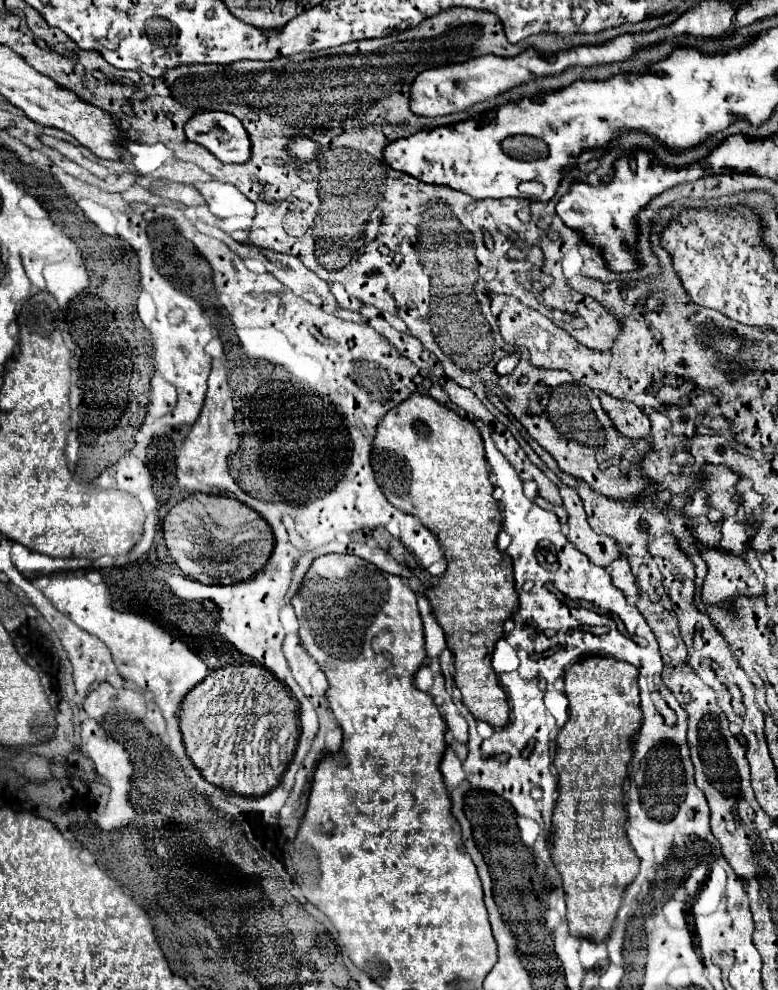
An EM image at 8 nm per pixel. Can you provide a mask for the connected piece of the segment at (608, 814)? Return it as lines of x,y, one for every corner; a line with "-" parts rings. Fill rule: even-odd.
584,658
574,664
566,676
566,696
570,700
568,722
556,736
556,768
560,774
560,800
552,816
550,852
564,880
568,924
576,938
588,938
592,942
604,942
610,938
614,918
620,908
626,886
638,876
640,860
634,854
626,836
626,812
624,812
624,780
632,760
632,742
642,726
638,668
614,658

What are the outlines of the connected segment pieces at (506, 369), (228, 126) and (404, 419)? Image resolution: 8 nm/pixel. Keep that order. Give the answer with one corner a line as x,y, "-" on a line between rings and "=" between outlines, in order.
514,352
514,354
510,354
510,356
504,356
504,358
498,362
498,374
500,374
500,376
510,374
510,372
514,370
514,366
516,366
518,360
520,360
520,354
518,354
518,352
=
200,112
184,126
186,138
208,148
220,162
244,164
250,158
250,138
242,122
224,112
=
412,394
380,420
372,468
386,498
416,516
442,542
448,570
438,586
426,584
426,598
454,654
454,680
464,704
476,720
504,728
510,714
508,696
490,660
494,644
504,636
504,622
518,608
518,594
512,582
512,558
496,546
502,514
492,496
494,486
478,428
434,398

